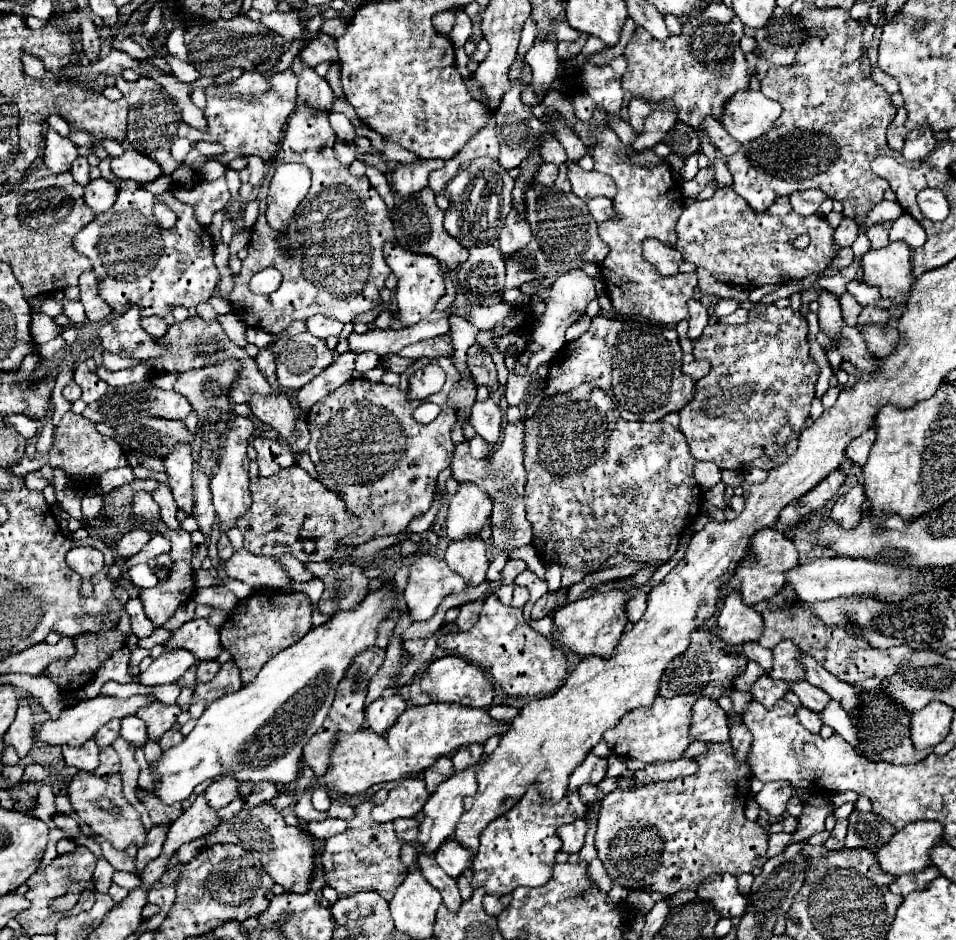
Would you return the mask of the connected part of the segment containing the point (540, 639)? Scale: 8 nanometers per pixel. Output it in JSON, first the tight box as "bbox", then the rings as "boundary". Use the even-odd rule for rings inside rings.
{"bbox":[438,594,566,698],"boundary":[[[490,594],[484,600],[480,618],[470,630],[440,636],[438,648],[450,650],[468,662],[478,664],[508,696],[542,698],[554,694],[566,678],[566,654],[552,640],[530,628],[528,622],[522,622],[522,608],[502,606],[496,594]]]}

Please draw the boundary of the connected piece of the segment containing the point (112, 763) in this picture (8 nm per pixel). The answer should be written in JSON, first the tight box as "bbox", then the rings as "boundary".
{"bbox":[94,746,120,776],"boundary":[[[106,746],[100,750],[100,766],[94,770],[96,776],[108,776],[120,770],[120,758],[114,752],[112,746]]]}

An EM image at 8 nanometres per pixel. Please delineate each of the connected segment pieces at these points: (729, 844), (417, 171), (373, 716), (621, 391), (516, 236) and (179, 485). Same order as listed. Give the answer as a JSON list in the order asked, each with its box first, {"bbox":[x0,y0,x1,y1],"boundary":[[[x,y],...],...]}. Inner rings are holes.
[{"bbox":[596,742,768,896],"boundary":[[[706,742],[708,752],[696,756],[700,770],[692,776],[638,786],[630,790],[630,780],[620,778],[618,788],[602,800],[596,848],[608,876],[628,890],[656,890],[664,896],[672,896],[680,890],[698,890],[700,884],[712,874],[740,876],[752,872],[756,866],[768,860],[768,832],[744,816],[746,800],[750,794],[752,770],[748,764],[740,764],[734,758],[730,742],[714,744]]]},{"bbox":[390,158,444,196],"boundary":[[[418,158],[410,164],[398,164],[394,172],[390,174],[392,186],[398,194],[410,196],[422,188],[428,186],[428,176],[432,170],[438,170],[444,166],[444,160],[424,160]]]},{"bbox":[364,694,406,734],"boundary":[[[396,694],[392,698],[374,700],[372,704],[366,706],[364,714],[370,730],[374,730],[376,734],[384,734],[404,710],[406,710],[406,702]]]},{"bbox":[546,314,694,422],"boundary":[[[596,314],[590,328],[574,342],[568,342],[546,376],[546,396],[562,394],[592,380],[620,410],[624,420],[656,422],[668,412],[678,412],[694,394],[694,380],[682,372],[678,334],[668,326],[654,326],[632,318],[610,318]]]},{"bbox":[498,210,532,256],"boundary":[[[512,210],[506,216],[506,222],[504,222],[500,238],[498,238],[500,240],[500,250],[504,252],[504,256],[510,256],[516,250],[524,248],[530,242],[530,238],[532,238],[532,234],[530,234],[528,222],[516,210]]]},{"bbox":[162,444,194,516],"boundary":[[[176,444],[168,456],[162,458],[170,490],[174,494],[174,500],[180,510],[184,510],[188,516],[194,512],[194,500],[192,500],[192,446],[190,444]]]}]

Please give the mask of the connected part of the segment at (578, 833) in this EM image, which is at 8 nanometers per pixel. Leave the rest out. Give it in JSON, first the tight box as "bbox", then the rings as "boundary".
{"bbox":[558,820,586,854],"boundary":[[[576,820],[572,824],[564,824],[558,828],[558,836],[562,840],[562,852],[572,854],[580,852],[586,834],[586,820]]]}

